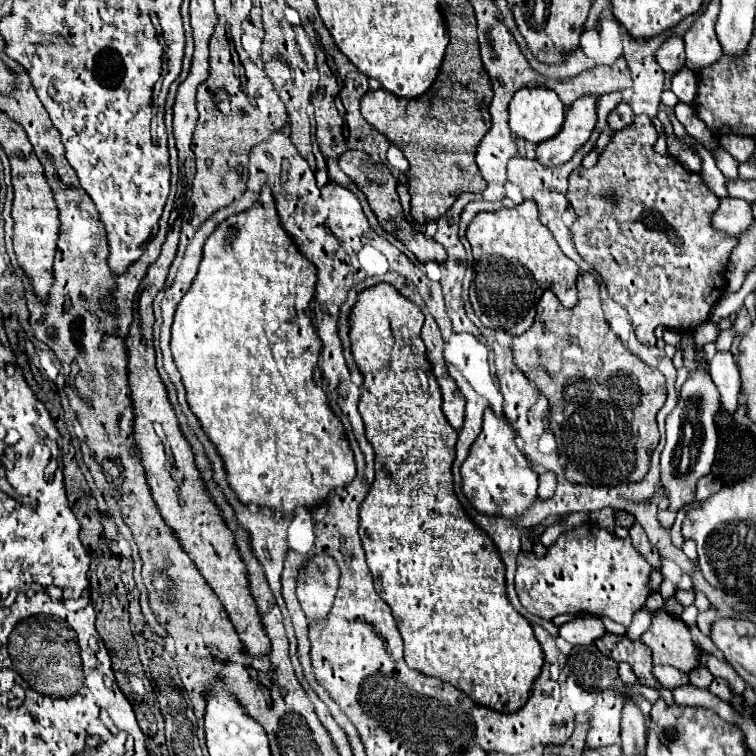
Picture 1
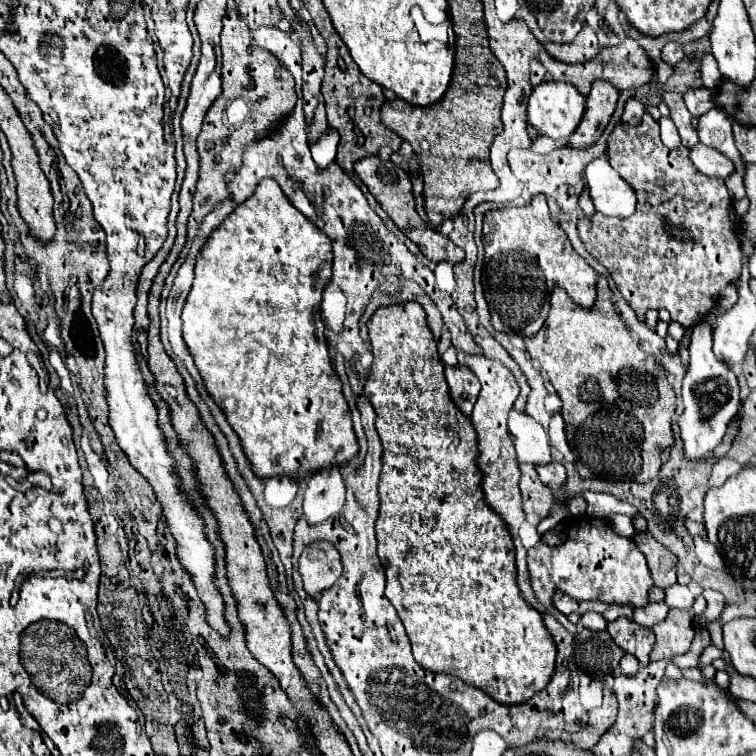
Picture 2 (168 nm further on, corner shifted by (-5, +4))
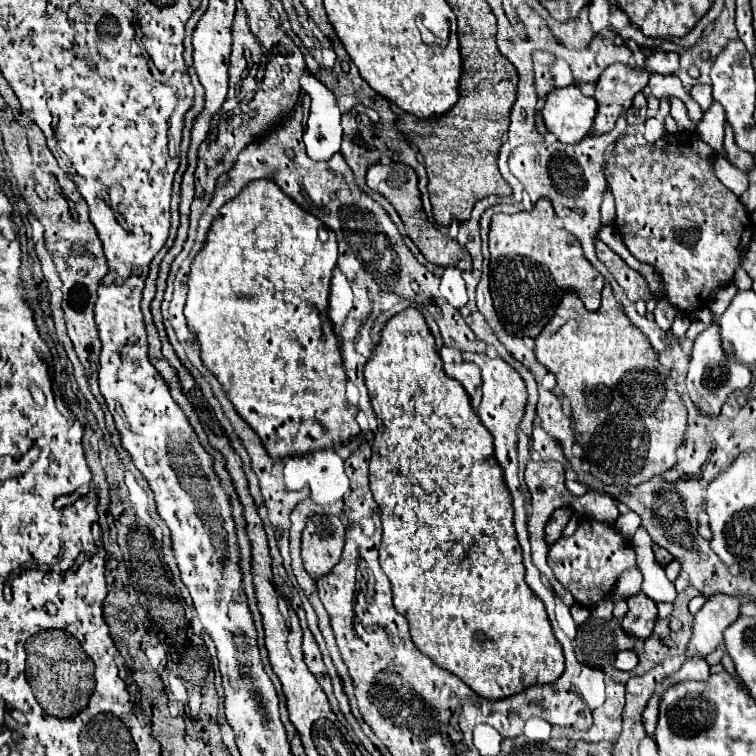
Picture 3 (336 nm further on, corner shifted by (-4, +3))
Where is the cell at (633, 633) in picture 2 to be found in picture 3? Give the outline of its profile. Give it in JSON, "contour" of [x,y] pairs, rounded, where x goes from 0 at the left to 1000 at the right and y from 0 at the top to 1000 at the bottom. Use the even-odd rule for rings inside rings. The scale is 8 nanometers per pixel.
{"contour":[[[844,784],[831,792],[831,811],[823,819],[823,835],[844,848],[854,848],[862,840],[868,821],[868,795]]]}

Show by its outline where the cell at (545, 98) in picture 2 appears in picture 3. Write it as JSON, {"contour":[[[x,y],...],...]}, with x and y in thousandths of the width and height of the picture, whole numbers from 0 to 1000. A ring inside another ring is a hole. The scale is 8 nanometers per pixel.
{"contour":[[[762,112],[730,118],[722,126],[717,155],[722,171],[733,176],[741,189],[765,189],[783,171],[788,134],[786,128],[770,126]]]}

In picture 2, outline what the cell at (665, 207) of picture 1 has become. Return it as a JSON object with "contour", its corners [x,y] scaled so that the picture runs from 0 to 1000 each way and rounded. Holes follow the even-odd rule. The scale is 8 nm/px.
{"contour":[[[858,151],[851,153],[845,167],[832,167],[824,161],[813,167],[804,181],[803,206],[808,222],[813,222],[843,257],[840,283],[816,291],[802,288],[788,279],[782,288],[766,291],[766,315],[774,328],[806,357],[819,386],[840,410],[845,423],[853,423],[853,413],[858,407],[880,407],[890,426],[917,434],[948,402],[951,386],[980,365],[980,320],[972,299],[964,291],[970,265],[962,254],[959,238],[933,235],[917,220],[911,196],[898,193],[885,198],[872,183],[872,164]]]}

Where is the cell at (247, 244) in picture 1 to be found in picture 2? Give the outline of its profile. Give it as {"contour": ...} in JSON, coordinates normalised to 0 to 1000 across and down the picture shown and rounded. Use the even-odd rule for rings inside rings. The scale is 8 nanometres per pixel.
{"contour":[[[351,235],[340,243],[337,254],[332,262],[327,262],[321,270],[316,270],[274,315],[271,325],[266,328],[261,347],[258,347],[258,370],[255,370],[255,381],[247,392],[245,407],[242,407],[242,450],[253,466],[253,471],[258,474],[258,481],[269,497],[271,513],[274,519],[284,526],[287,534],[295,534],[298,526],[308,526],[313,532],[311,542],[306,548],[300,548],[303,561],[308,563],[308,569],[313,571],[313,577],[319,579],[321,595],[327,601],[327,606],[332,608],[335,624],[345,632],[356,632],[356,630],[388,630],[388,632],[403,632],[430,616],[451,616],[459,614],[464,606],[472,603],[472,577],[467,569],[467,558],[464,558],[464,545],[462,537],[451,521],[451,503],[440,487],[440,479],[435,474],[433,466],[433,447],[430,447],[430,429],[425,423],[425,389],[427,381],[435,376],[438,370],[438,349],[440,349],[440,331],[438,331],[438,317],[433,315],[430,307],[425,307],[419,299],[414,299],[414,294],[409,294],[374,257],[374,251],[369,249],[369,243],[358,235]]]}

